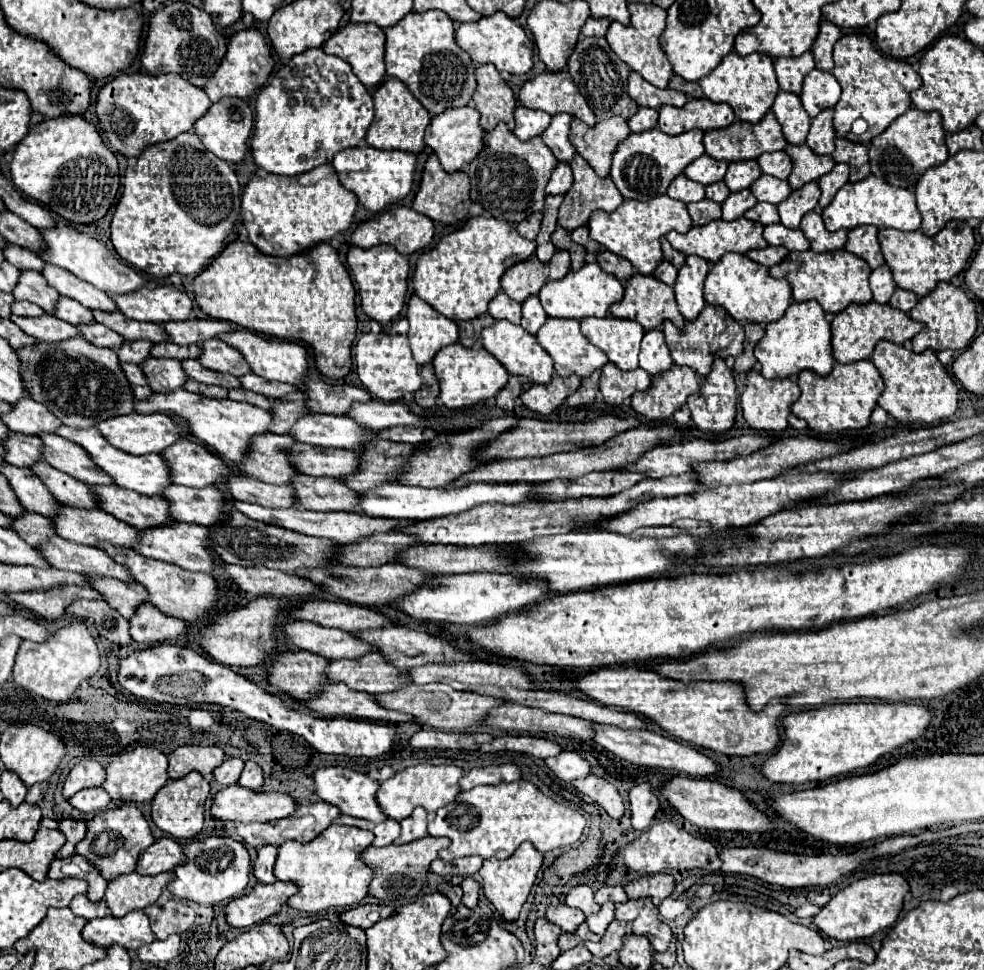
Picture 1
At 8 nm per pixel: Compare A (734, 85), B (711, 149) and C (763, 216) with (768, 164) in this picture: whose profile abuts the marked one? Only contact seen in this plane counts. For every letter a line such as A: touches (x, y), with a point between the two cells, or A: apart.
A: apart
B: touches (768, 151)
C: apart

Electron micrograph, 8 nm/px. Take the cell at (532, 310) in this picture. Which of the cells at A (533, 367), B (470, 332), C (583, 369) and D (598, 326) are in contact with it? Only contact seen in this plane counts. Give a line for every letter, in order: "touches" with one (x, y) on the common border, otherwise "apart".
A: touches (526, 329)
B: apart
C: touches (541, 325)
D: apart

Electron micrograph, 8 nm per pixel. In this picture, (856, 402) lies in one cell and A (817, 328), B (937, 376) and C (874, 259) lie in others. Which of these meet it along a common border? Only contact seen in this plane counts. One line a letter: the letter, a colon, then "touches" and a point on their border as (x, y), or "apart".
A: touches (815, 372)
B: touches (880, 376)
C: apart

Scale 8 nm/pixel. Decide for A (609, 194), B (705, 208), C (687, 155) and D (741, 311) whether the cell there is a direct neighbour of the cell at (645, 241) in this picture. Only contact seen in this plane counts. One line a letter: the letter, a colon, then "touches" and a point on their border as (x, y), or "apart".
A: touches (604, 210)
B: touches (689, 215)
C: touches (644, 200)
D: apart

